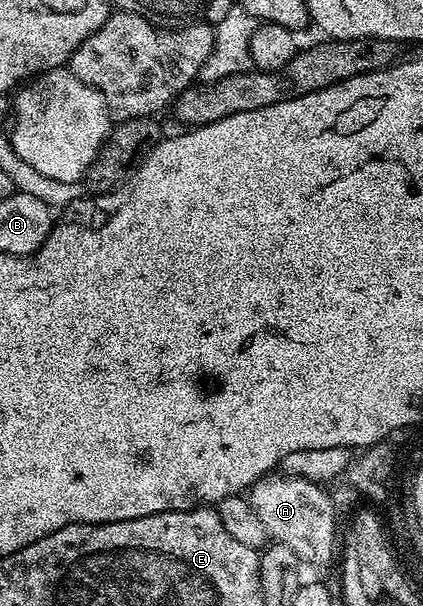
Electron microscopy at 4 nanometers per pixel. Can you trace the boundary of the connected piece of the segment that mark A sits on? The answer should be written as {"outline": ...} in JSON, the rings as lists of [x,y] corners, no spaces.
{"outline":[[[276,475],[258,479],[247,495],[259,521],[263,521],[263,529],[267,529],[270,540],[287,545],[287,549],[291,549],[291,553],[295,553],[302,564],[331,562],[337,551],[337,515],[333,512],[333,503],[329,500],[328,493],[325,492],[328,490],[309,479]]]}

